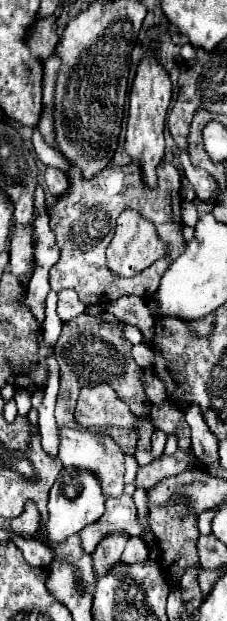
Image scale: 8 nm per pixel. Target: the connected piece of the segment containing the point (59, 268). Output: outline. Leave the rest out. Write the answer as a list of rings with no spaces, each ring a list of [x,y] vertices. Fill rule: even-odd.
[[[137,163],[129,165],[109,165],[103,169],[103,173],[95,175],[91,181],[83,179],[79,169],[71,165],[69,175],[69,193],[59,197],[59,201],[53,207],[51,215],[51,231],[57,237],[57,245],[61,249],[59,261],[49,271],[49,283],[53,291],[61,291],[65,287],[71,287],[77,291],[79,299],[85,305],[97,305],[105,301],[119,299],[123,295],[139,295],[147,297],[153,295],[159,286],[169,261],[174,261],[185,249],[185,241],[181,237],[181,167],[173,167],[171,163],[161,163],[157,167],[157,187],[149,187],[143,181],[143,171]],[[123,209],[135,209],[143,217],[151,219],[151,223],[157,227],[157,235],[169,245],[169,255],[165,259],[159,259],[151,265],[151,273],[142,271],[132,278],[123,279],[109,271],[105,263],[105,249],[113,237],[115,231],[115,219]]]

